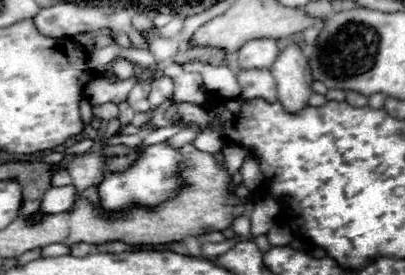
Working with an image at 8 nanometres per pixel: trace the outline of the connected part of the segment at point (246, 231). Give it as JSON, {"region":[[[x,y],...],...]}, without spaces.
{"region":[[[238,216],[238,218],[234,218],[232,230],[234,230],[236,234],[240,234],[242,238],[248,238],[248,236],[250,236],[250,218],[248,218],[248,216]]]}

